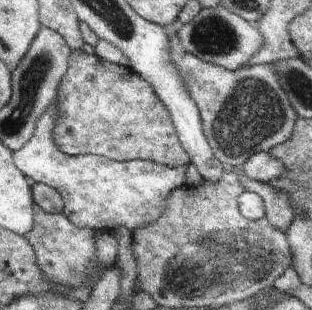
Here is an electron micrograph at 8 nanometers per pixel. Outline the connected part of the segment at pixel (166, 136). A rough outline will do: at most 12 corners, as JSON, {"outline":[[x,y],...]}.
{"outline":[[73,50],[52,139],[70,156],[187,166],[131,68]]}

